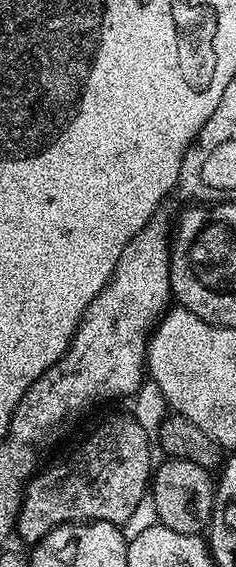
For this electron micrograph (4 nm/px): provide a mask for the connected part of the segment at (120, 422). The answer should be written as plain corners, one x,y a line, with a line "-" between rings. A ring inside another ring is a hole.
115,416
97,427
77,450
63,462
38,471
25,485
25,496
21,500
21,509
17,515
16,535
21,535
29,546
42,540
53,528
60,524
76,524
90,520
102,520
118,526
124,526
131,518
135,506
146,499
151,488
153,461
151,462
151,436
142,426
138,417

